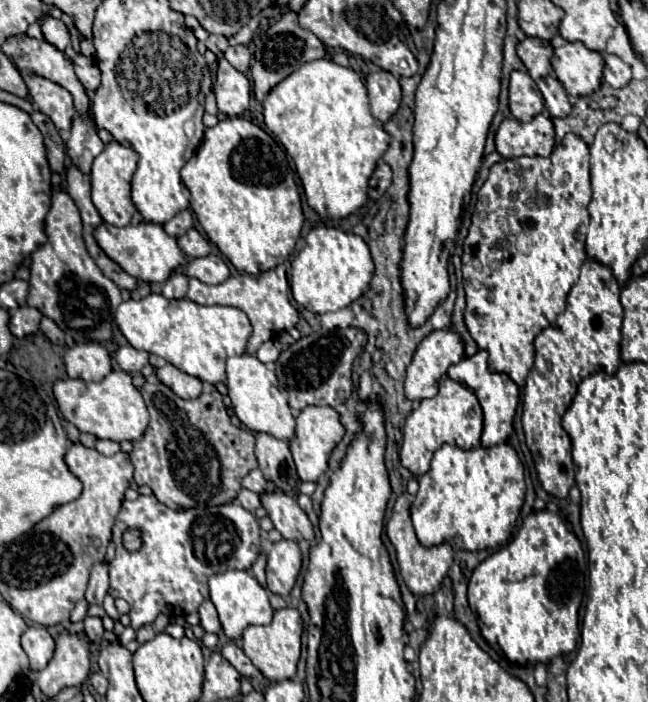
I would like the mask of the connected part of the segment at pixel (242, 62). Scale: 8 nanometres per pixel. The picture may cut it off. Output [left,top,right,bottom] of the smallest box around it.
[224,45,250,73]

